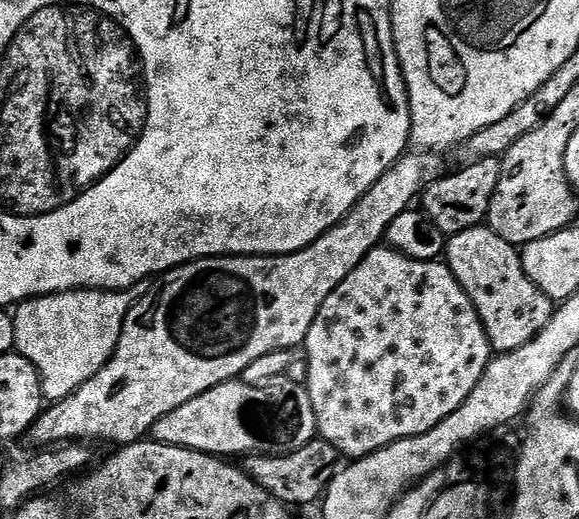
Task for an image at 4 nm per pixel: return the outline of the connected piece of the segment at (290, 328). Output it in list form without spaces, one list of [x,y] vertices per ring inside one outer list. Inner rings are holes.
[[[431,150],[408,151],[355,203],[353,210],[349,210],[349,214],[345,214],[345,218],[341,218],[341,222],[334,224],[329,231],[321,234],[321,238],[317,238],[312,244],[301,250],[291,252],[287,256],[206,256],[204,260],[191,260],[188,264],[182,264],[163,273],[150,285],[152,288],[148,287],[129,310],[129,314],[125,318],[125,326],[121,330],[121,342],[117,342],[117,350],[111,355],[109,362],[101,370],[97,370],[97,374],[93,374],[93,378],[89,378],[89,382],[85,382],[76,392],[69,394],[69,398],[54,401],[50,406],[44,407],[30,430],[30,439],[35,439],[36,445],[39,446],[58,446],[68,442],[95,442],[91,440],[108,440],[109,443],[115,444],[111,446],[137,444],[150,433],[152,426],[161,417],[169,414],[169,410],[177,410],[177,406],[185,406],[185,402],[189,402],[189,398],[197,398],[197,394],[205,394],[205,390],[213,390],[213,386],[223,384],[226,380],[242,377],[245,366],[249,366],[249,362],[261,358],[261,354],[295,350],[298,344],[300,347],[306,341],[309,326],[313,326],[313,318],[317,318],[317,310],[321,310],[321,302],[325,302],[325,298],[329,298],[329,294],[333,294],[333,290],[337,290],[337,286],[341,286],[341,282],[345,282],[345,278],[350,272],[357,270],[359,263],[373,249],[380,247],[381,241],[387,235],[389,222],[393,222],[393,218],[397,218],[397,214],[408,211],[412,207],[411,199],[414,196],[416,199],[428,184],[439,179],[441,169],[439,169],[439,160],[435,156],[438,155]]]

